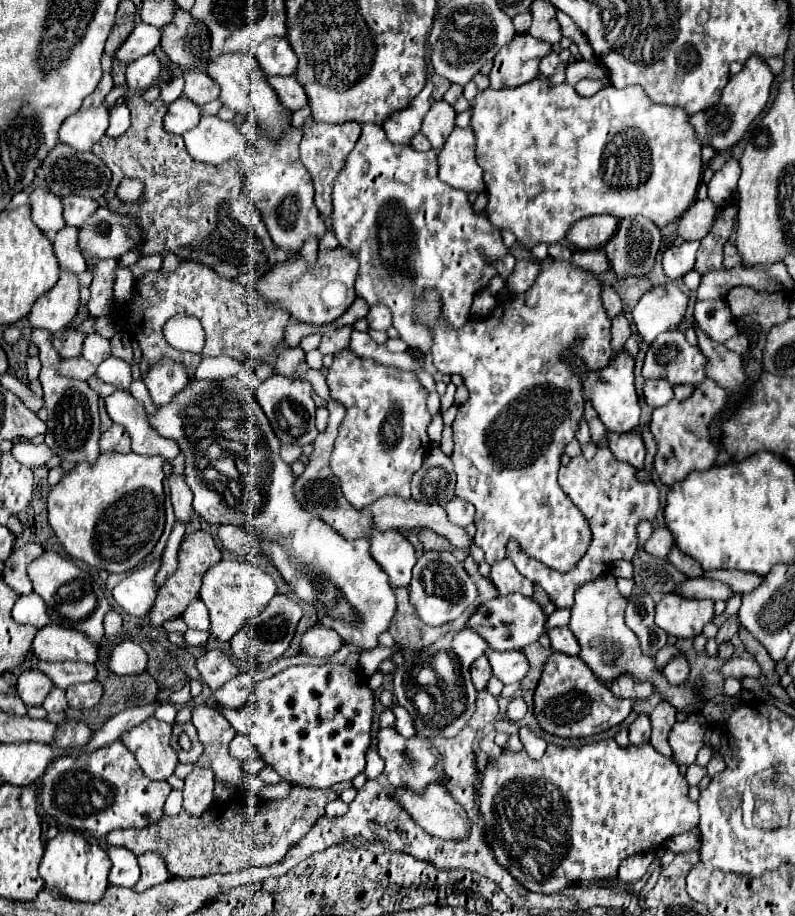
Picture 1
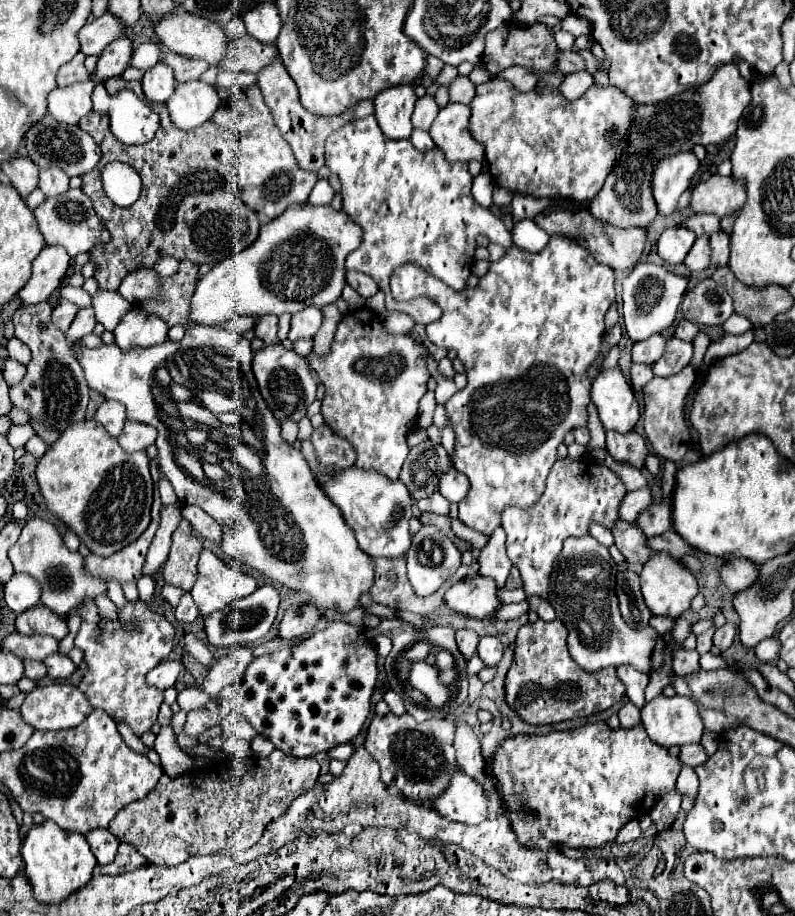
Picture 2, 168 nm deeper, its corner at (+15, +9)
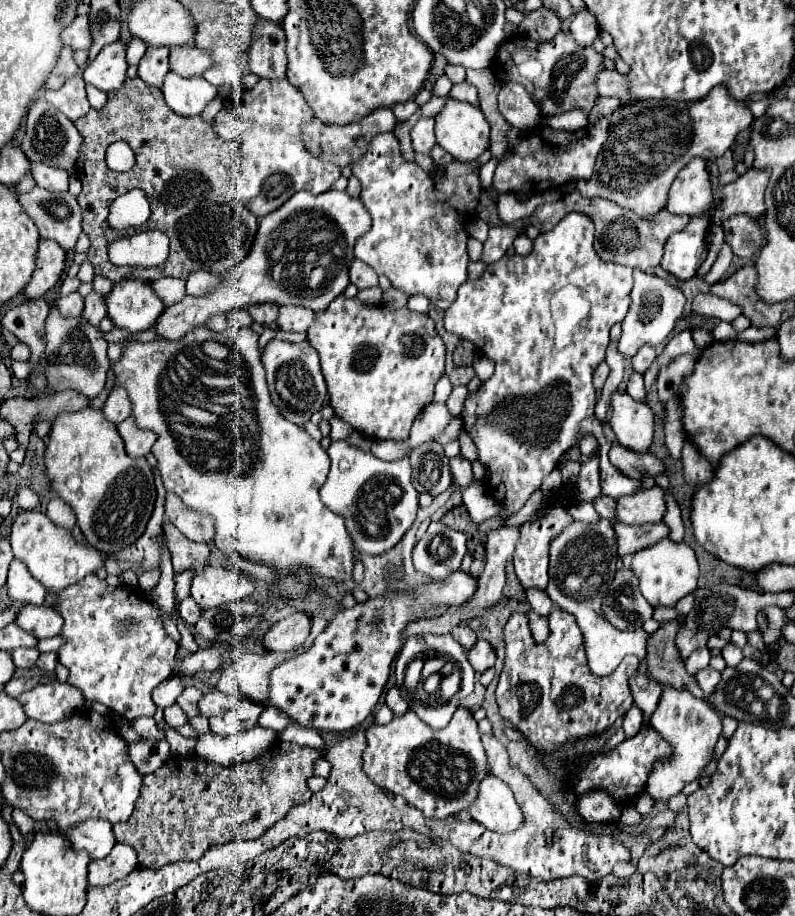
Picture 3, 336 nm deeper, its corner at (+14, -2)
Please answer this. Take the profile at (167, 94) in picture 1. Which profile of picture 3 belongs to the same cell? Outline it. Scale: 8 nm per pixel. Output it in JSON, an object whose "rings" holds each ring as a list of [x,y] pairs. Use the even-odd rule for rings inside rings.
{"rings":[[[134,38],[132,42],[128,42],[128,44],[126,44],[126,58],[128,58],[128,64],[138,66],[140,60],[144,58],[146,50],[148,50],[148,46],[146,46],[140,38]]]}

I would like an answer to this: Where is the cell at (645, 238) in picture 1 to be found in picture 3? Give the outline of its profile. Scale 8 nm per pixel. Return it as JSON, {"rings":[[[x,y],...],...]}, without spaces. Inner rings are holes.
{"rings":[[[716,86],[710,90],[702,102],[634,102],[624,100],[614,114],[610,116],[610,134],[608,142],[602,150],[602,156],[598,156],[598,162],[594,166],[594,178],[590,182],[578,182],[576,190],[584,198],[604,198],[620,208],[632,210],[638,218],[650,218],[652,214],[666,208],[666,196],[672,180],[676,174],[696,156],[704,160],[712,160],[722,156],[736,140],[738,132],[746,130],[752,122],[752,112],[744,102],[738,102],[730,96],[726,86]]]}

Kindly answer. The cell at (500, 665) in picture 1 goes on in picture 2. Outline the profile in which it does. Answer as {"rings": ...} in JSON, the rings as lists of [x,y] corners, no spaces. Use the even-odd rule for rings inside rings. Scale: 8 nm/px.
{"rings":[[[491,635],[481,637],[481,641],[477,645],[477,655],[487,667],[497,667],[497,663],[503,657],[503,645],[497,637],[491,637]]]}

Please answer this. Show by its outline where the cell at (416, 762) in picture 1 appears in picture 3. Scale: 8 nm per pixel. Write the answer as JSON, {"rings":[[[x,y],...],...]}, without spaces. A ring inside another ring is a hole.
{"rings":[[[458,708],[452,716],[452,722],[442,730],[432,730],[422,724],[418,716],[408,710],[406,716],[394,716],[386,726],[370,726],[366,730],[368,748],[364,752],[364,772],[378,784],[382,790],[392,792],[394,796],[404,796],[408,806],[418,808],[428,818],[452,818],[456,812],[466,810],[476,798],[478,782],[486,778],[486,756],[480,744],[480,732],[474,716],[466,708]]]}

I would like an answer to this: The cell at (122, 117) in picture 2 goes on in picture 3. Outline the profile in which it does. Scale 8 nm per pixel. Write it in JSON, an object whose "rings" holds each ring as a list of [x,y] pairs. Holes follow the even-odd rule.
{"rings":[[[86,86],[86,90],[88,90],[88,102],[90,102],[90,106],[94,110],[102,110],[106,106],[106,92],[94,90],[92,86]]]}

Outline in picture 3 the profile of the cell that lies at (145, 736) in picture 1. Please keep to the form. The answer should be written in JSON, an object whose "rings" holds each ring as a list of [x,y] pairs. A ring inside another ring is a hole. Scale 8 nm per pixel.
{"rings":[[[92,574],[80,586],[58,594],[58,612],[64,618],[62,636],[66,638],[58,658],[70,670],[68,684],[78,686],[88,702],[98,702],[128,722],[142,716],[152,718],[156,712],[152,692],[172,674],[178,644],[164,632],[158,612],[140,590],[132,586],[114,590]],[[126,618],[134,620],[136,626],[128,636],[118,636],[116,626]]]}

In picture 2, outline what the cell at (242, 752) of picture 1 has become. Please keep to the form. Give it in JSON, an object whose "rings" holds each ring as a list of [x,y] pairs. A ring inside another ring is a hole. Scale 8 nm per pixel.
{"rings":[[[233,709],[221,723],[219,723],[219,727],[221,727],[221,731],[223,731],[223,735],[237,735],[237,737],[241,737],[241,739],[245,739],[245,741],[251,741],[255,735],[257,735],[257,731],[253,731],[253,727],[249,727],[249,721],[241,715],[241,711],[237,711],[237,709]]]}

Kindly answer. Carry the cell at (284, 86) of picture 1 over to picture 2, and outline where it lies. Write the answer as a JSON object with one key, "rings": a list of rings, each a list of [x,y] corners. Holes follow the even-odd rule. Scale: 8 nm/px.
{"rings":[[[243,17],[223,23],[223,31],[229,39],[229,51],[221,63],[223,69],[229,69],[233,73],[239,73],[239,71],[259,73],[265,65],[273,61],[275,45],[257,43],[253,37],[249,37],[249,33],[245,31]],[[237,33],[245,33],[245,35],[237,37]]]}

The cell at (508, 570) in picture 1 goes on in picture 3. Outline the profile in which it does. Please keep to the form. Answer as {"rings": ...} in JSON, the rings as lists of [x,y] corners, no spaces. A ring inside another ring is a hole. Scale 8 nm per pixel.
{"rings":[[[502,526],[500,530],[494,530],[486,536],[484,542],[486,568],[478,578],[478,590],[466,606],[458,608],[458,612],[464,618],[474,616],[476,610],[490,606],[502,598],[502,590],[506,586],[506,566],[514,556],[516,542],[518,542],[516,526]]]}

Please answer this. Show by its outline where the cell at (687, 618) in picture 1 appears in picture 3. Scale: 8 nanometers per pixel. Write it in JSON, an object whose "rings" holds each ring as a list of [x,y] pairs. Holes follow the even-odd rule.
{"rings":[[[662,540],[652,548],[638,552],[632,560],[632,572],[640,580],[640,592],[652,608],[676,608],[676,604],[698,588],[698,560],[688,544],[676,544],[672,540]]]}

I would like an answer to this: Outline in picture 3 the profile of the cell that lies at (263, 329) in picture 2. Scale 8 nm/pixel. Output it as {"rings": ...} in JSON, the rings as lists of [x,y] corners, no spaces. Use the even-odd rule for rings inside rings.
{"rings":[[[254,304],[248,308],[252,320],[264,328],[278,328],[278,306],[274,304]]]}

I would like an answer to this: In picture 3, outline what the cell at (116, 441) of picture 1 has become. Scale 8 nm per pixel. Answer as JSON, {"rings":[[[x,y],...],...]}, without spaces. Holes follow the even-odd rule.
{"rings":[[[114,388],[112,394],[108,396],[102,412],[104,412],[106,420],[110,424],[114,424],[114,426],[118,426],[120,422],[124,422],[130,416],[130,400],[126,398],[126,392]]]}

